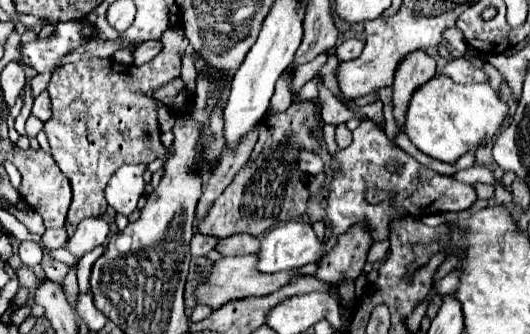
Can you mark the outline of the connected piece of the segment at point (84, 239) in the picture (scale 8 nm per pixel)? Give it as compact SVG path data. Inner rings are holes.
M88 218L88 220L82 220L78 224L74 236L68 238L68 242L64 246L66 246L66 250L70 254L74 254L76 258L82 258L94 246L104 244L108 232L110 232L110 226L108 226L106 220L102 220L102 218Z

